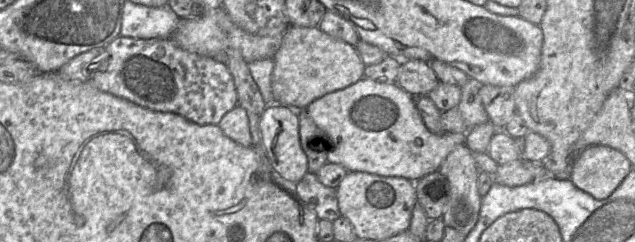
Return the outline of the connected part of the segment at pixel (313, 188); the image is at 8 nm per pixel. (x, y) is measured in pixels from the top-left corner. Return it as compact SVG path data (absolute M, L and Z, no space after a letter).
M307 172L296 183L296 192L319 219L327 219L333 222L341 216L336 190L320 183L315 174Z

